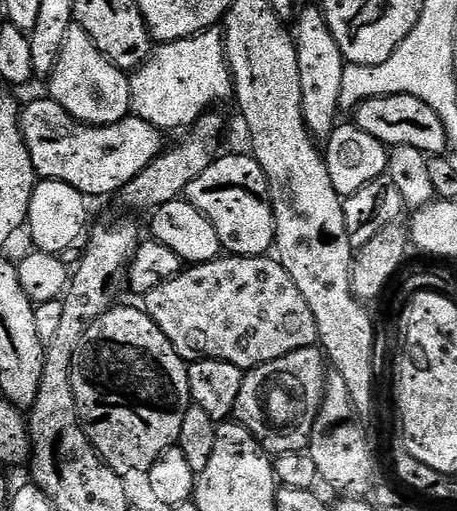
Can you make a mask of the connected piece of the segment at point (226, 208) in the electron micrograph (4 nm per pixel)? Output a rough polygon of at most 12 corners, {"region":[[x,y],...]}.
{"region":[[235,155],[185,192],[231,257],[272,250],[275,220]]}

